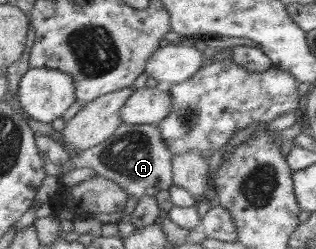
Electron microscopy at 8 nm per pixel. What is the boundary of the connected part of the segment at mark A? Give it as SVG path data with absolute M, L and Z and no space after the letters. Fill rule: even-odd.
M124 123L106 142L86 149L78 153L77 157L70 159L72 164L62 166L62 174L73 169L93 169L97 175L118 183L137 201L144 194L155 196L156 193L170 189L172 158L174 155L163 141L158 126Z

